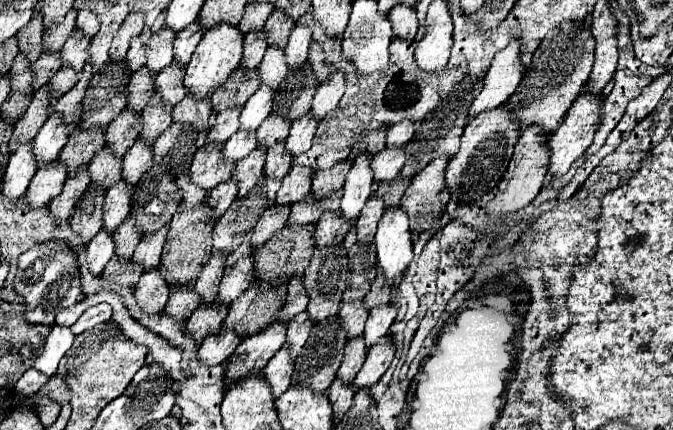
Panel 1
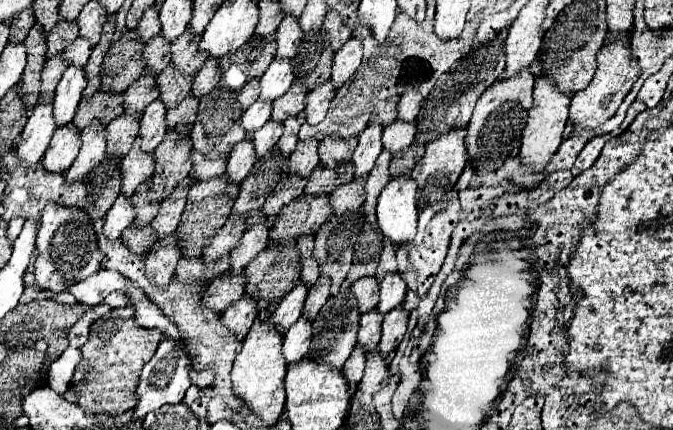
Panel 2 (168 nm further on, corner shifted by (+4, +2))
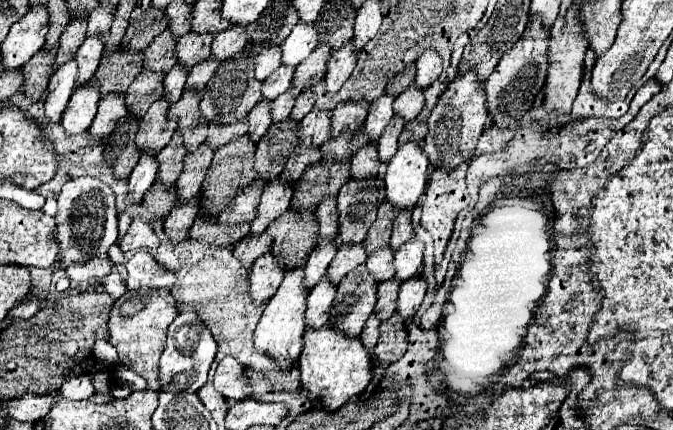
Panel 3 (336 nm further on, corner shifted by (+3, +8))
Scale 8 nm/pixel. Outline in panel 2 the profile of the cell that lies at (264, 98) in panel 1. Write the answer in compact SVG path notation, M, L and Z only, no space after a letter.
M273 61L267 71L261 77L259 83L259 99L263 101L275 101L277 97L281 97L283 93L287 93L287 89L291 87L295 75L293 75L293 61Z

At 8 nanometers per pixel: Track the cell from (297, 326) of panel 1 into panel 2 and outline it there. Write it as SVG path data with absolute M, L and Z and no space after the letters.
M319 277L317 283L309 289L309 295L307 295L307 301L303 305L301 315L311 321L319 313L319 309L325 305L327 299L329 299L329 281L325 277Z

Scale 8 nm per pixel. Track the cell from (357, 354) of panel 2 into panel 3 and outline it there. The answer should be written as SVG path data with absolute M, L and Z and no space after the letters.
M372 313L372 315L368 317L368 321L366 321L362 333L360 333L360 339L362 339L364 347L366 347L368 351L372 351L372 347L374 347L376 341L378 341L378 337L380 337L380 319L378 319L376 313Z

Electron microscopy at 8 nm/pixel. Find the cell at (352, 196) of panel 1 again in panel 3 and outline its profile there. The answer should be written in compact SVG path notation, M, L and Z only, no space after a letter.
M382 93L380 97L376 97L370 103L370 111L366 117L366 131L370 131L370 141L376 143L380 139L382 129L386 127L386 123L392 119L394 111L392 111L392 103L394 103L394 95Z

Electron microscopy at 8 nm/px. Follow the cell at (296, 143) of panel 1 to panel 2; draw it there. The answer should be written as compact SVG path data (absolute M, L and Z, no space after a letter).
M319 85L317 89L313 89L313 93L307 93L305 99L305 109L303 109L303 119L309 125L319 125L325 119L325 113L329 109L329 101L333 99L333 89L329 89L327 85Z

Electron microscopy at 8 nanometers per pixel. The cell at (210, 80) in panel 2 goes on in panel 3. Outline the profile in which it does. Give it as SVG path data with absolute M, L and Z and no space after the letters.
M232 25L230 29L222 31L220 35L214 37L214 43L212 43L212 55L216 59L226 59L228 55L234 55L238 51L244 49L248 41L248 33L246 33L246 27L244 25Z

